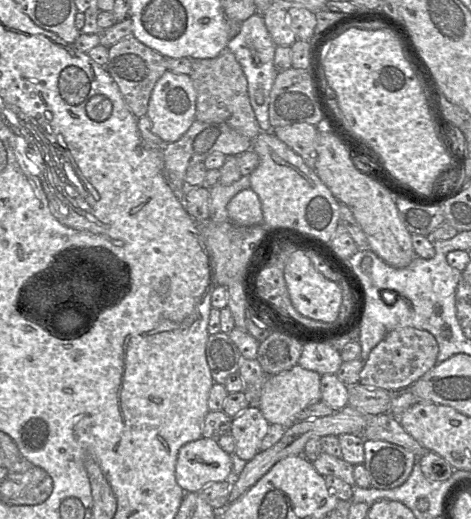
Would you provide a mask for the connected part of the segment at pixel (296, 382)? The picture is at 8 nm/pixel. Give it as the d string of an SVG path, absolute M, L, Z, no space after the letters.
M300 365L266 377L258 399L258 407L270 424L280 424L285 428L298 421L298 415L308 406L321 400L321 375Z

